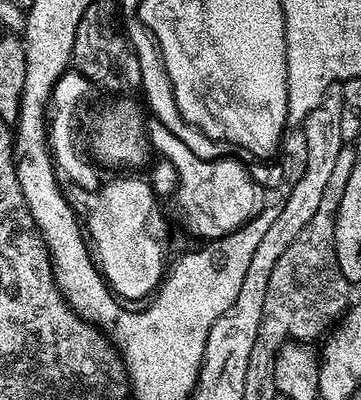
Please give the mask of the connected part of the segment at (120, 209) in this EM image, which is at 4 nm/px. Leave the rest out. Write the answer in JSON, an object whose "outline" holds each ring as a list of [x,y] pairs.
{"outline":[[[124,174],[124,177],[121,180],[112,180],[109,182],[101,183],[101,185],[93,191],[89,196],[91,196],[88,202],[88,208],[86,210],[86,218],[84,217],[84,222],[86,225],[86,230],[91,241],[97,241],[100,244],[100,252],[102,252],[102,262],[104,262],[104,269],[106,272],[103,274],[103,277],[109,288],[112,289],[113,293],[121,301],[132,302],[128,300],[140,300],[143,296],[151,297],[153,293],[159,289],[162,283],[162,277],[166,272],[166,264],[164,268],[164,239],[167,238],[168,232],[164,229],[164,216],[160,213],[160,208],[156,203],[158,203],[158,197],[155,192],[152,191],[152,185],[147,179],[142,178],[139,180],[139,175],[136,174]]]}

